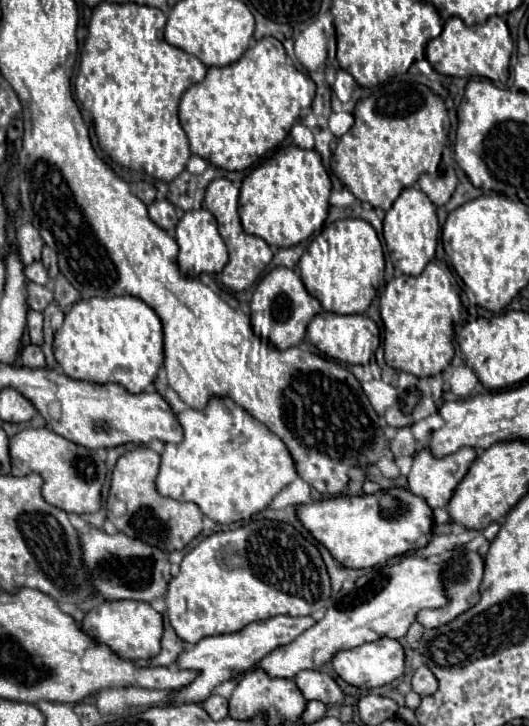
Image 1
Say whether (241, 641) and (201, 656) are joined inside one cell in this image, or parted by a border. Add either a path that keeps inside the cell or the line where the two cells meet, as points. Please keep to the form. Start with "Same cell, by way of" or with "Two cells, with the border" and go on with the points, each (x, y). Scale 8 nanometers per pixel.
Same cell, by way of (219, 648)

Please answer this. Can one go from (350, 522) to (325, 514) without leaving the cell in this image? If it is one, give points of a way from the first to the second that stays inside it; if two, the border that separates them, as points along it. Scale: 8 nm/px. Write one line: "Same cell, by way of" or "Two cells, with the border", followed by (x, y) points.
Same cell, by way of (327, 518)

